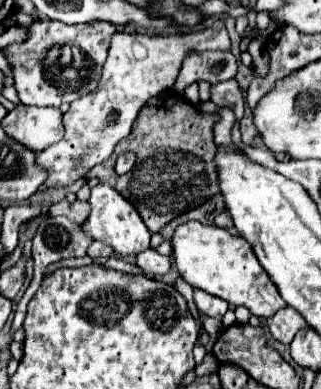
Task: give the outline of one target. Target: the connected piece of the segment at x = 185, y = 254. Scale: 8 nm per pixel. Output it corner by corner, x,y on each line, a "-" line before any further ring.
189,221
177,227
171,245
179,273
191,287
199,287
215,297
225,299
231,305
245,305
251,315
265,319
287,307
287,303
275,289
275,283
271,281
271,277
267,277
267,271
259,265
251,245
243,237
231,235
227,229
215,225

